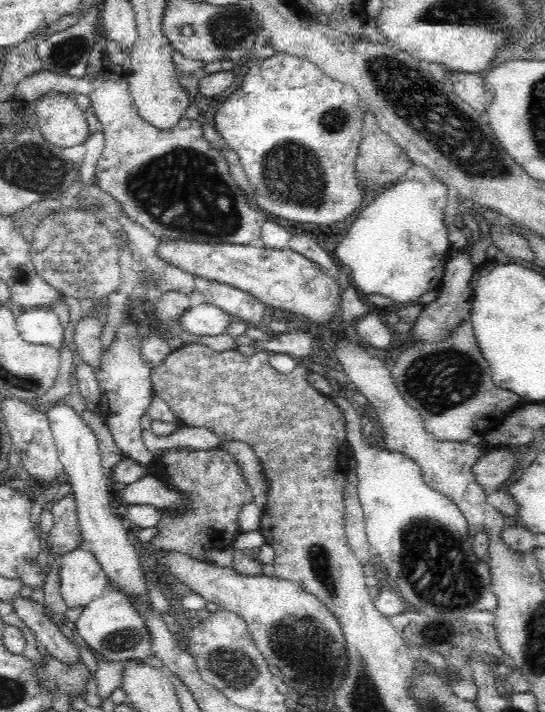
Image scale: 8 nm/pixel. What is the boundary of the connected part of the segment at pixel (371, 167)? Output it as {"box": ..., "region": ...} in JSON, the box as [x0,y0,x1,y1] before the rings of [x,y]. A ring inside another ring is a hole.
{"box":[356,111,412,196],"region":[[[366,111],[363,117],[363,138],[358,146],[359,154],[357,157],[357,172],[356,179],[360,184],[360,189],[364,191],[364,196],[367,191],[376,186],[382,186],[384,184],[392,184],[392,182],[398,182],[402,180],[412,166],[412,161],[406,157],[403,148],[400,148],[386,132],[383,132],[376,121],[376,118]]]}

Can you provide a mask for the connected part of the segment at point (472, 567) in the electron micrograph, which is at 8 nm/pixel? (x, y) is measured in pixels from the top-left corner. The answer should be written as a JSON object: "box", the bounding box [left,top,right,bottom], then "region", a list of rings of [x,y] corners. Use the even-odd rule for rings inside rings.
{"box":[330,393,498,617],"region":[[[343,393],[330,397],[343,412],[346,436],[353,450],[356,461],[358,498],[363,508],[367,539],[371,544],[378,562],[388,570],[388,577],[396,581],[400,597],[406,608],[434,606],[438,613],[452,614],[459,617],[469,612],[497,610],[498,600],[492,587],[488,560],[476,557],[472,549],[473,538],[470,537],[465,516],[461,510],[446,496],[430,488],[423,479],[421,468],[410,458],[388,449],[375,449],[366,445],[362,435],[359,408]]]}

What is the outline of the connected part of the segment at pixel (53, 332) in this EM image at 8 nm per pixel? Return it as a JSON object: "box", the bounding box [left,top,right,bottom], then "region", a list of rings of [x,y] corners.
{"box":[16,307,64,346],"region":[[[48,307],[23,309],[16,314],[20,337],[32,344],[60,346],[64,329],[58,315]]]}

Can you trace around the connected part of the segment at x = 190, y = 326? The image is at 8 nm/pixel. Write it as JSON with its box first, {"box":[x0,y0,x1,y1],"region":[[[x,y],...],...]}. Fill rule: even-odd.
{"box":[180,302,236,337],"region":[[[206,302],[189,307],[180,316],[180,328],[187,334],[217,337],[230,328],[230,322],[236,318],[224,312],[220,307]]]}

